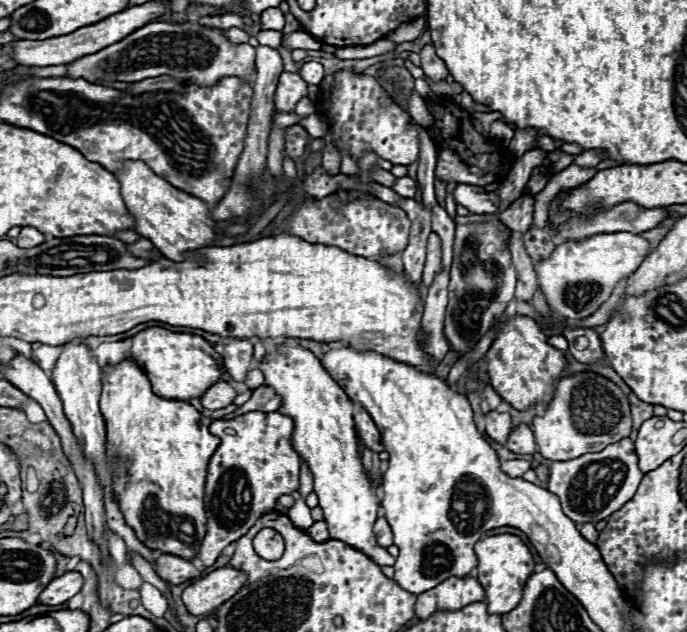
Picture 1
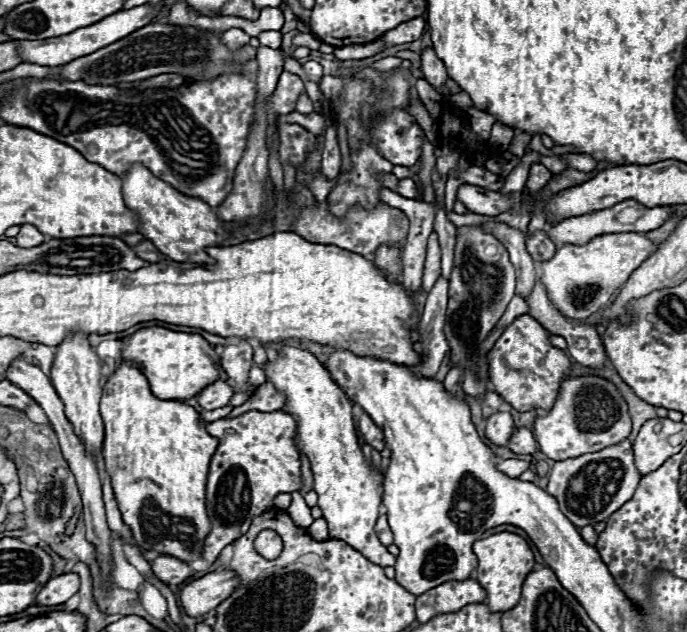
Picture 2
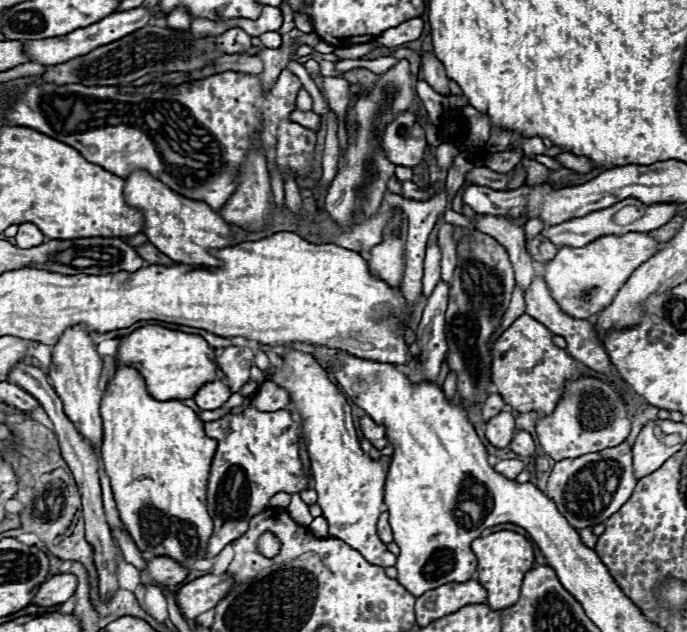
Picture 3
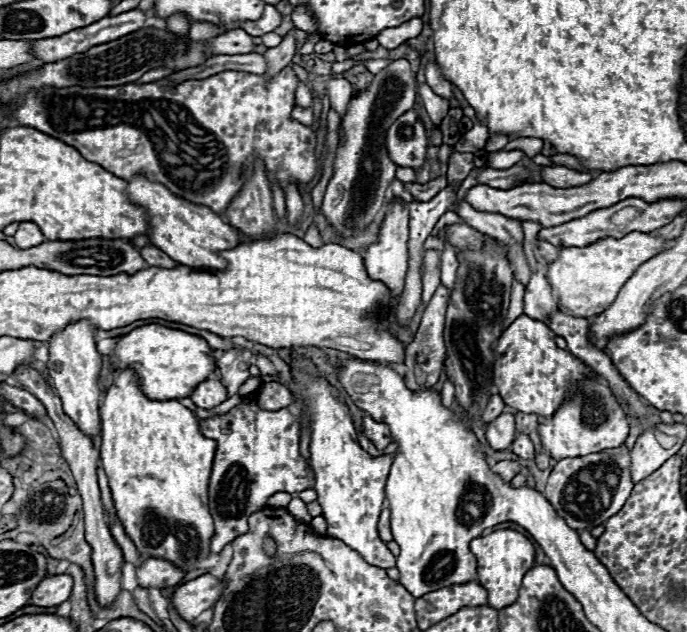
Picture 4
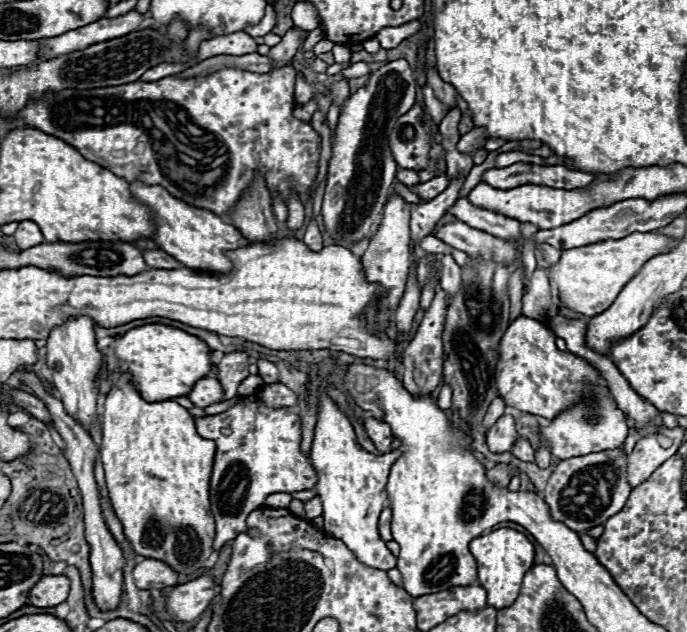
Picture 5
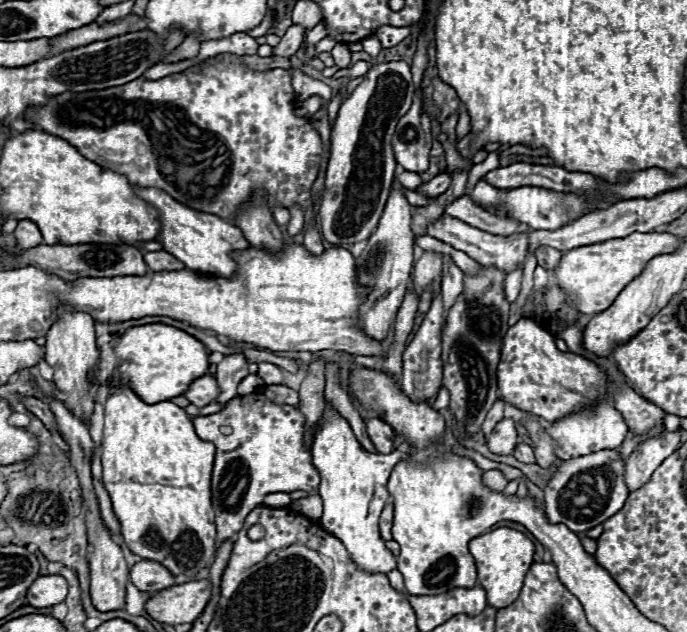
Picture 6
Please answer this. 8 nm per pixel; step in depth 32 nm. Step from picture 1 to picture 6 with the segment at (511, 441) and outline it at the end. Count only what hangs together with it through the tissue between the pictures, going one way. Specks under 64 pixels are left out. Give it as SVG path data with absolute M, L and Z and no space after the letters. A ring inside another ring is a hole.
M520 442L520 444L516 444L516 450L512 452L520 462L526 462L526 464L534 464L536 460L534 460L534 450L532 450L532 446L528 446L528 444L524 444L524 442Z

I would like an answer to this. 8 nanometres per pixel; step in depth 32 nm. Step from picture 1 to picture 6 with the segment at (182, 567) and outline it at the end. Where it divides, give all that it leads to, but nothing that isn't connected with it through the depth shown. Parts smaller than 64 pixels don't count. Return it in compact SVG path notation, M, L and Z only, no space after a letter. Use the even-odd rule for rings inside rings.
M148 560L136 562L130 570L130 578L132 578L132 584L144 592L158 592L176 584L174 574L170 574L166 566L160 566L160 562L148 562Z

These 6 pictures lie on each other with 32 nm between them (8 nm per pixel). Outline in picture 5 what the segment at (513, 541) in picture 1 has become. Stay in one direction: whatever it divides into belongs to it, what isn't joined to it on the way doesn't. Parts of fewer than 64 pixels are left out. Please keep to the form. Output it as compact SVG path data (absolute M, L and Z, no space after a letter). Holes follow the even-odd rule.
M510 528L494 530L486 536L478 536L470 542L470 552L478 562L478 582L488 592L488 606L492 608L506 608L510 606L520 592L524 574L534 566L534 546L532 542Z

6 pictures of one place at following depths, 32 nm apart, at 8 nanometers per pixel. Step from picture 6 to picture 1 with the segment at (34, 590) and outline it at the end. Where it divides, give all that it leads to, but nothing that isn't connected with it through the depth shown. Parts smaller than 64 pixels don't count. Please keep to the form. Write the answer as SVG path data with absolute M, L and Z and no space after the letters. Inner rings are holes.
M66 572L64 576L54 578L44 592L40 594L38 602L46 604L46 606L58 606L62 602L68 602L72 596L76 596L82 590L84 578L80 578L80 574L76 572Z

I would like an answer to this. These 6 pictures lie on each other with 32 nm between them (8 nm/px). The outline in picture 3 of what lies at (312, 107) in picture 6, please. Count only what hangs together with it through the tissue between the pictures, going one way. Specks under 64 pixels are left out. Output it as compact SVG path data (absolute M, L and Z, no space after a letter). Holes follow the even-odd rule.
M294 110L290 116L288 116L290 122L298 122L306 128L310 128L312 132L318 132L320 130L320 124L322 124L322 118L314 112L300 112L300 110Z

